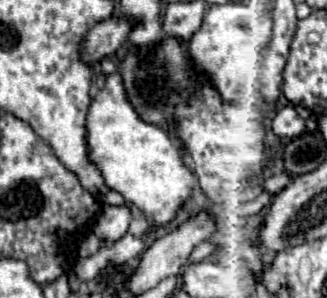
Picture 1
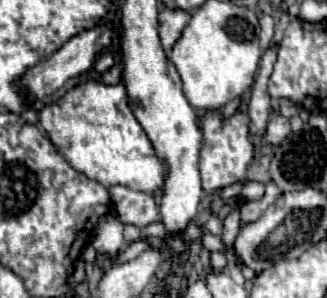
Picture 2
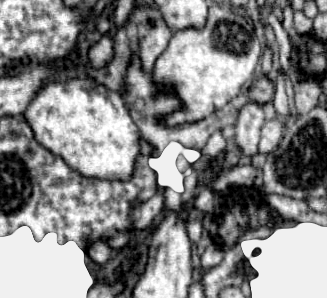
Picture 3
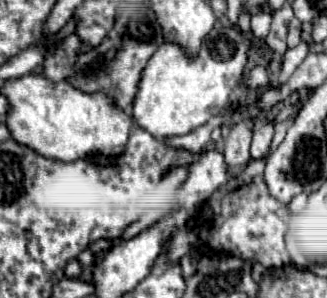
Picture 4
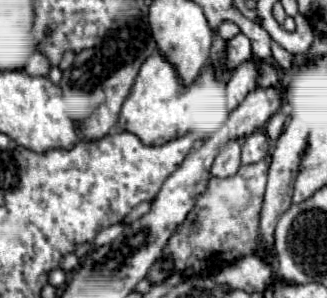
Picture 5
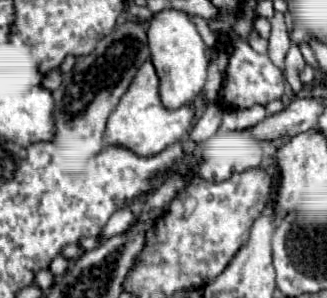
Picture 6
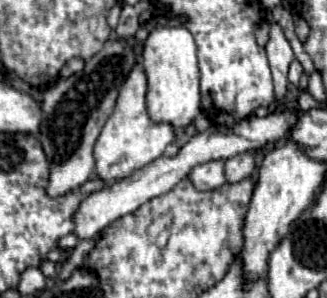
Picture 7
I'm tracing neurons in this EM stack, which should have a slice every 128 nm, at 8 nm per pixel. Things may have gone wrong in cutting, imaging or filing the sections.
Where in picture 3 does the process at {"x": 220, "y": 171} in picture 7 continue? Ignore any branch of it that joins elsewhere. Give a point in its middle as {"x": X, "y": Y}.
{"x": 248, "y": 131}

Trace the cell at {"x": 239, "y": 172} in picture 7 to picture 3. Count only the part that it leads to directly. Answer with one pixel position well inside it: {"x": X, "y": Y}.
{"x": 272, "y": 133}

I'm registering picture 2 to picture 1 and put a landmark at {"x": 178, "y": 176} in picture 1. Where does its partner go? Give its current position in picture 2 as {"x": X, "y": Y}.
{"x": 178, "y": 170}

